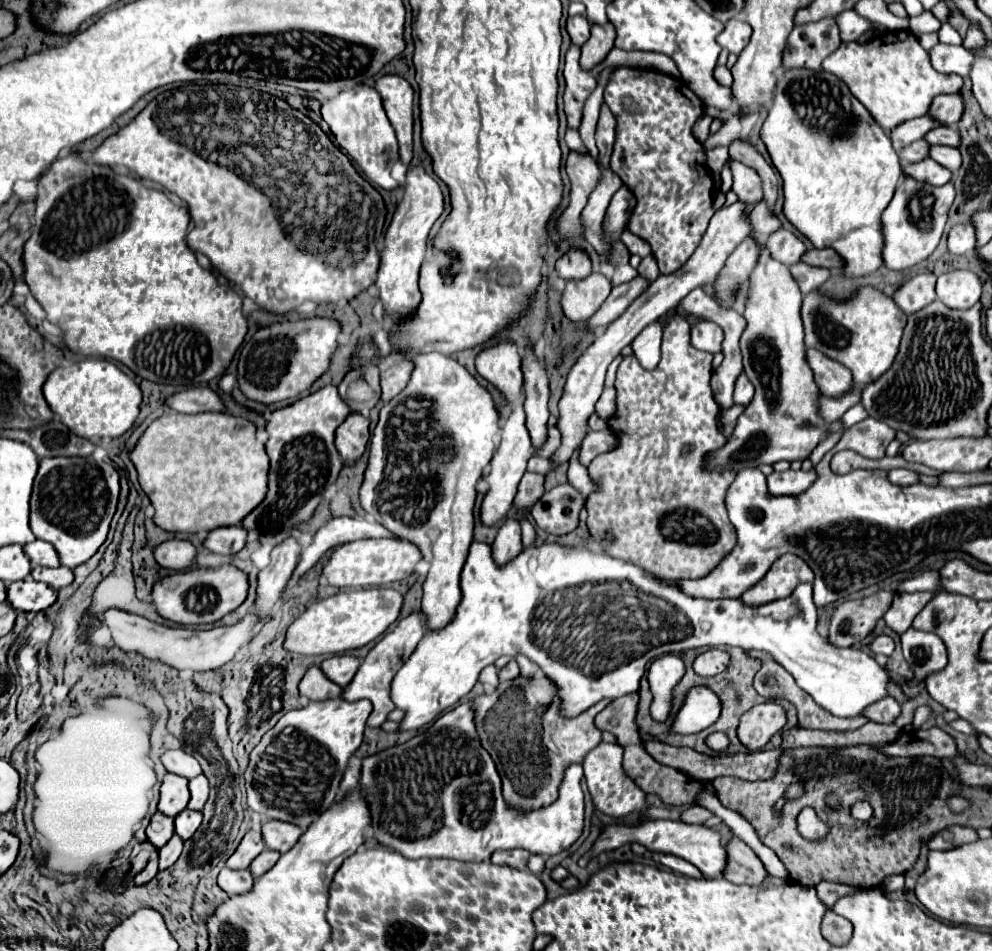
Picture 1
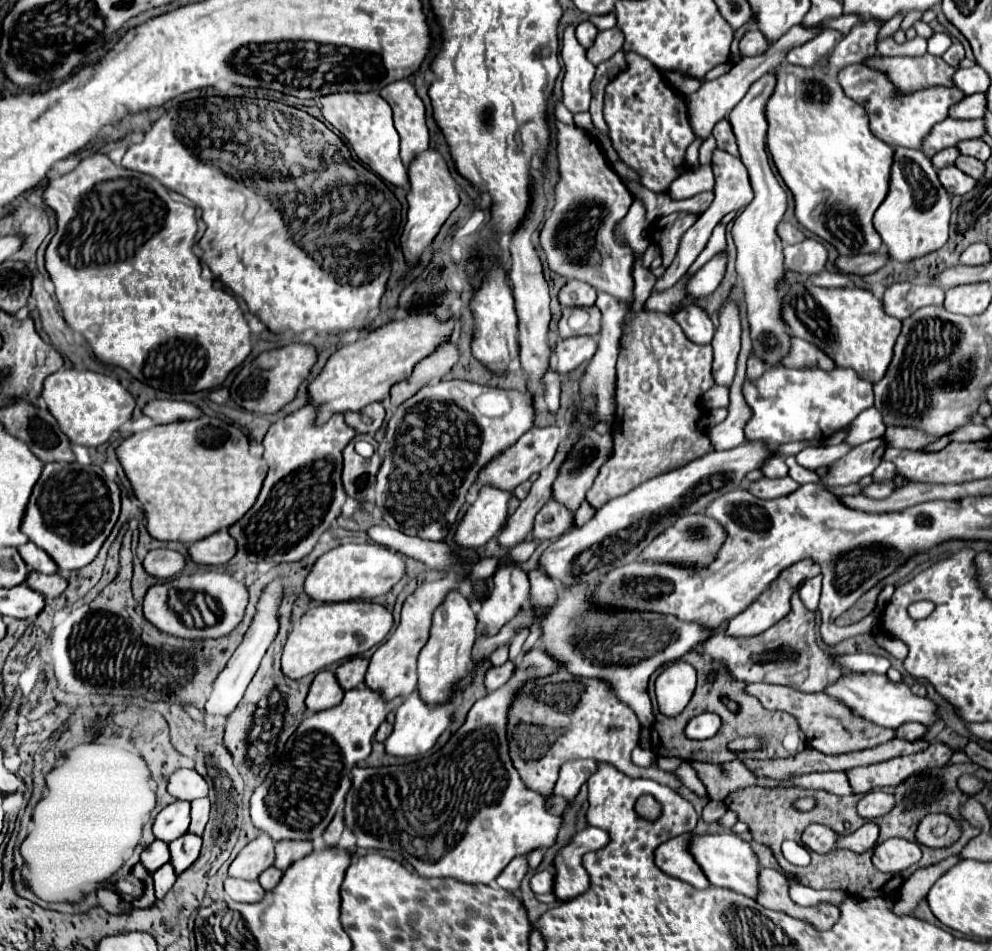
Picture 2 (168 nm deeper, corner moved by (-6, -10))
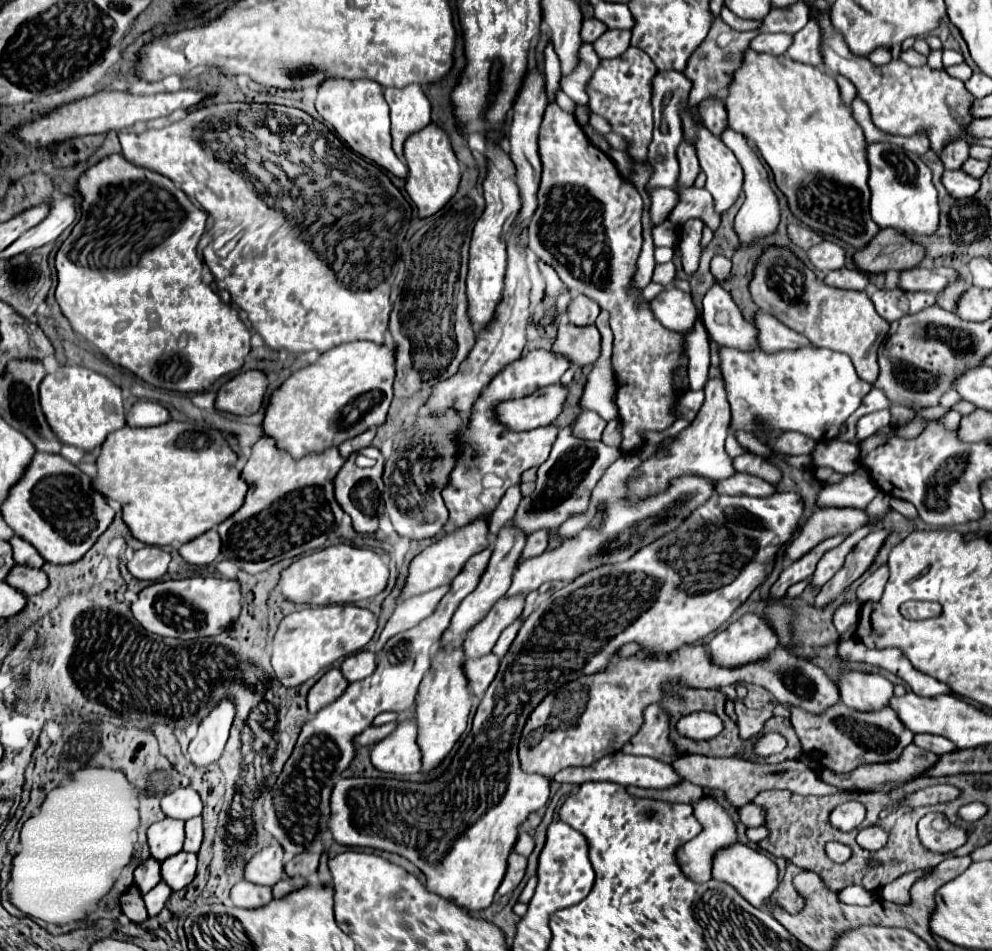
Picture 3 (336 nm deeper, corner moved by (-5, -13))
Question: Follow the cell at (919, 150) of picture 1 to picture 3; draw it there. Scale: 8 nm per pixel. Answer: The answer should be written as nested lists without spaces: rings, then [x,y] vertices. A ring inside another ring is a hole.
[[[951,142],[941,152],[941,162],[947,170],[957,170],[969,158],[969,144],[967,142]]]

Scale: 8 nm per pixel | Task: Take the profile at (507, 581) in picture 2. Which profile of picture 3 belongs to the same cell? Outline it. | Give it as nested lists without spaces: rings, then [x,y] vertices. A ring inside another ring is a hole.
[[[525,596],[501,598],[497,606],[493,606],[489,614],[467,634],[467,640],[463,644],[465,656],[481,658],[485,654],[491,654],[503,628],[507,628],[515,618],[521,616],[523,606],[525,606]]]

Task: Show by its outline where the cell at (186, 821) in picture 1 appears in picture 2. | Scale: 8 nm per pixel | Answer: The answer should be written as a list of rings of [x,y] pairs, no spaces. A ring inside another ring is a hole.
[[[184,833],[180,835],[180,839],[174,839],[170,843],[170,863],[174,865],[174,871],[176,873],[182,873],[186,867],[190,867],[198,853],[200,853],[200,845],[202,845],[202,839],[198,835],[190,835],[190,833]]]

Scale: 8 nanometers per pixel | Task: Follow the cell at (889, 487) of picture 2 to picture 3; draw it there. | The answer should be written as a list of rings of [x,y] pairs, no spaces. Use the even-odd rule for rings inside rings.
[[[853,472],[847,474],[841,482],[823,486],[823,490],[817,496],[815,506],[853,506],[853,508],[865,508],[875,496],[879,488],[869,478],[869,474]]]

